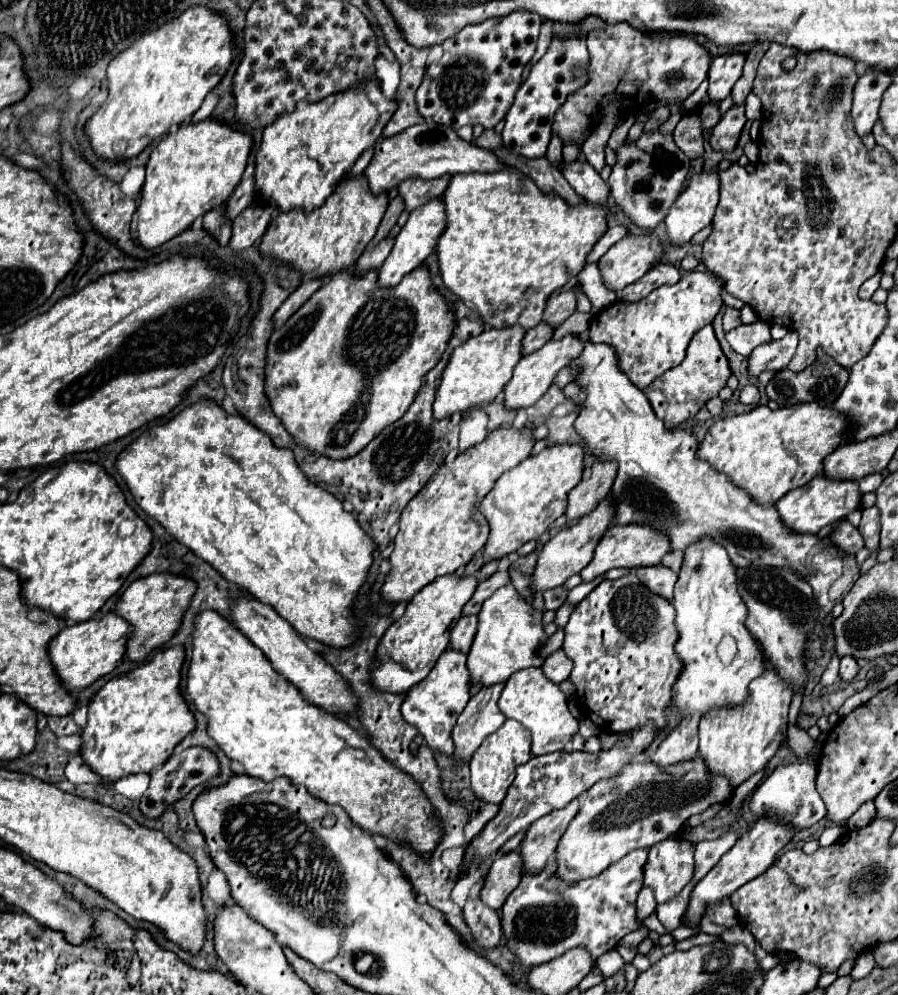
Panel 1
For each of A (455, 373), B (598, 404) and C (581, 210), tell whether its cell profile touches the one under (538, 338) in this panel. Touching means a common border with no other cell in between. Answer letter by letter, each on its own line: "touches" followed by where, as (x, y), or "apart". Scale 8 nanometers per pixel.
A: touches (521, 343)
B: apart
C: touches (534, 325)

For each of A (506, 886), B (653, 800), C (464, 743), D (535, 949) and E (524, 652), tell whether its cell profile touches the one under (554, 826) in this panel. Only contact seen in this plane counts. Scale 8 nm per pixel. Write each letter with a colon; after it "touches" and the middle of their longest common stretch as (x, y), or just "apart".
A: touches (521, 860)
B: touches (565, 831)
C: apart
D: touches (542, 867)
E: apart

